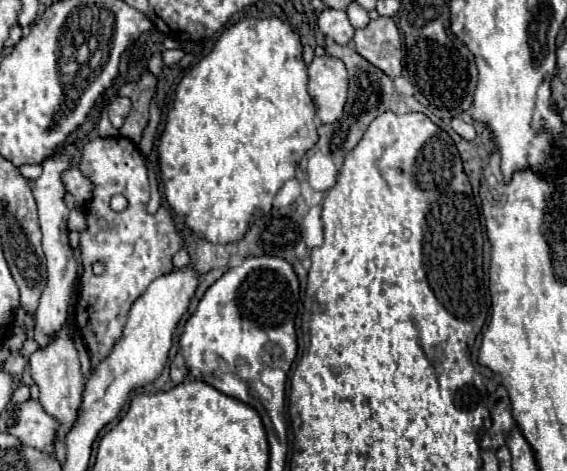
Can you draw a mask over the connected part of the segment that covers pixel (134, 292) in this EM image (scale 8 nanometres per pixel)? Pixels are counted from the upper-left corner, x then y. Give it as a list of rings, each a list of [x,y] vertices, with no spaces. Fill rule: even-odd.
[[[95,138],[83,148],[83,156],[79,162],[79,170],[89,176],[95,184],[93,190],[93,200],[87,204],[87,230],[81,234],[81,260],[83,260],[83,278],[79,286],[79,300],[77,300],[77,310],[75,310],[75,322],[77,328],[85,340],[85,346],[91,354],[91,364],[95,366],[107,352],[113,348],[115,340],[123,332],[123,324],[127,320],[127,312],[131,304],[147,290],[147,286],[163,276],[169,274],[173,264],[171,258],[173,254],[183,246],[181,234],[175,232],[175,224],[169,216],[169,212],[161,206],[157,214],[147,212],[147,202],[149,202],[149,178],[147,178],[147,168],[143,162],[143,156],[139,154],[137,146],[127,140],[127,138]],[[115,194],[123,194],[129,204],[123,212],[113,212],[109,208],[109,200]],[[93,262],[103,262],[105,270],[103,274],[93,274],[91,266]]]

